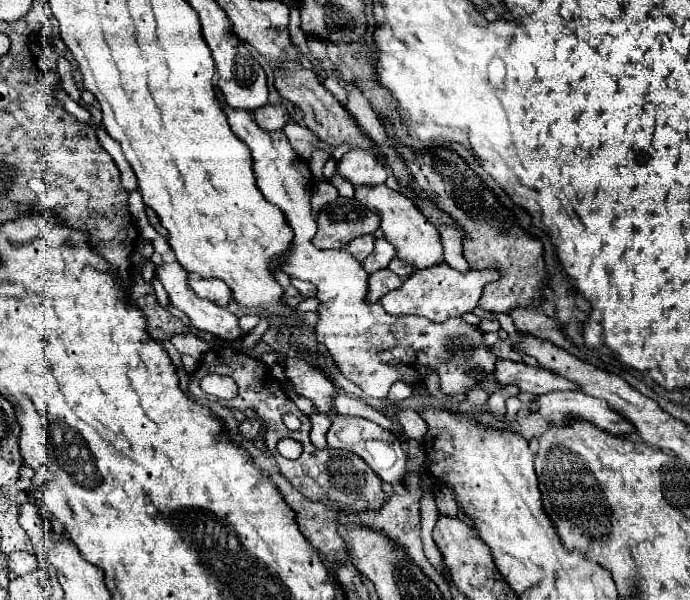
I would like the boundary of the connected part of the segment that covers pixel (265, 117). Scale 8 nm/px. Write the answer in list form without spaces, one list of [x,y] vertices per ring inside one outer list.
[[[266,104],[254,110],[256,122],[260,124],[260,128],[274,132],[274,130],[282,130],[286,126],[286,122],[290,120],[290,114],[286,110],[286,106],[282,104]]]

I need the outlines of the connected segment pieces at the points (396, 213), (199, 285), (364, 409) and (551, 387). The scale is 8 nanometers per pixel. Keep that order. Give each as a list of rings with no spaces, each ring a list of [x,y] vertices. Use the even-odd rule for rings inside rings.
[[[360,186],[360,188],[356,188],[354,196],[368,210],[372,210],[380,216],[380,220],[382,220],[380,228],[384,230],[384,238],[396,246],[396,250],[398,250],[396,256],[402,258],[406,264],[412,264],[416,270],[422,270],[422,268],[430,268],[434,264],[444,262],[438,230],[434,228],[434,224],[430,224],[426,220],[424,214],[420,214],[420,210],[402,192],[390,190],[388,186]]]
[[[190,276],[188,284],[198,298],[212,300],[222,308],[226,308],[226,304],[232,302],[232,294],[228,292],[228,286],[220,280],[200,280],[200,276]]]
[[[338,394],[336,400],[334,400],[334,408],[336,408],[340,414],[348,414],[348,416],[364,416],[364,418],[368,418],[368,420],[380,424],[382,428],[394,430],[392,420],[388,420],[386,416],[382,416],[380,412],[376,412],[374,408],[370,408],[368,404],[364,404],[362,400],[358,400],[358,398],[354,398],[354,396]]]
[[[498,360],[496,362],[496,380],[504,386],[514,384],[522,392],[532,392],[536,396],[554,392],[554,390],[576,390],[578,386],[554,372],[548,372],[542,366],[528,366],[524,362],[512,362],[512,360]]]

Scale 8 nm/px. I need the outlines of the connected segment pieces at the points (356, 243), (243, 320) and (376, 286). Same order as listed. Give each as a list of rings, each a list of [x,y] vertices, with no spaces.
[[[360,236],[360,238],[356,238],[356,240],[352,240],[350,244],[348,244],[348,248],[346,248],[356,260],[364,260],[372,250],[374,250],[374,236]]]
[[[254,313],[245,314],[239,320],[239,327],[246,335],[250,333],[252,329],[254,329],[258,325],[259,321],[260,319],[258,319],[257,314]]]
[[[382,268],[382,270],[376,270],[372,276],[370,276],[370,290],[368,290],[368,302],[378,302],[384,294],[396,290],[402,286],[402,278],[396,276],[394,272],[390,272],[388,268]]]

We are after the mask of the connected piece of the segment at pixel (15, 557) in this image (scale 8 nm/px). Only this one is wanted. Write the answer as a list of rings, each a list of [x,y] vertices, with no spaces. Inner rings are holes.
[[[12,552],[6,556],[8,568],[16,574],[16,576],[24,576],[28,572],[32,572],[32,568],[38,568],[36,556],[28,554],[28,552]]]

